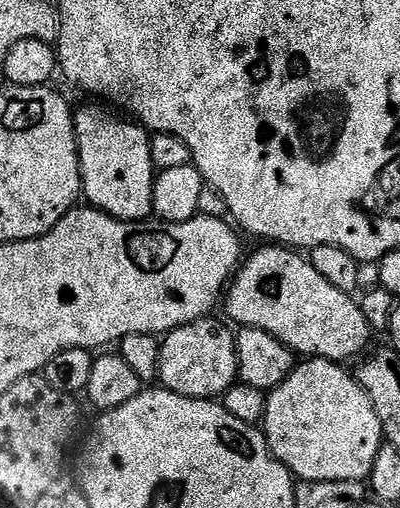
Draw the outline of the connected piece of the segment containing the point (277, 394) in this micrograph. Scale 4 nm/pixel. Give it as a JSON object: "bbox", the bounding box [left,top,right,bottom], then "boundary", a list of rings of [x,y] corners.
{"bbox":[261,358,384,482],"boundary":[[[327,358],[300,361],[280,386],[267,394],[261,433],[275,461],[300,482],[370,479],[373,460],[384,446],[381,420],[350,373]]]}

